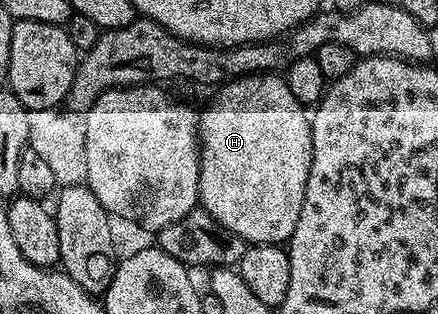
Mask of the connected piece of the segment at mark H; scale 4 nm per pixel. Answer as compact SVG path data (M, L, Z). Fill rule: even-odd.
M277 73L249 74L231 82L224 82L217 87L215 94L218 95L207 104L206 111L204 109L201 111L198 120L198 141L202 155L202 171L200 172L200 184L198 185L198 201L201 209L207 210L224 229L240 236L247 244L276 246L289 243L292 232L296 228L296 220L300 220L300 208L304 204L308 172L312 168L311 115L308 113L307 107L302 106L300 100L296 100L296 96L292 96L292 88L288 88L285 77L279 76Z

